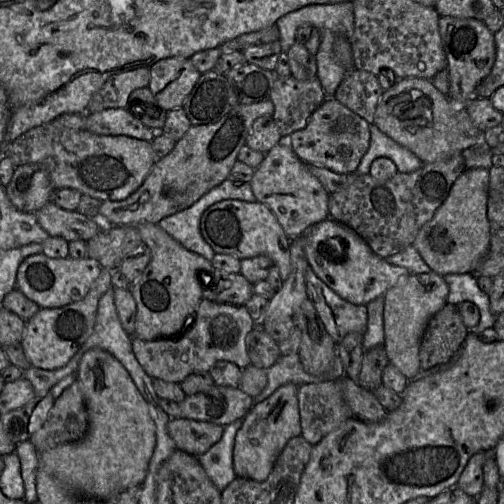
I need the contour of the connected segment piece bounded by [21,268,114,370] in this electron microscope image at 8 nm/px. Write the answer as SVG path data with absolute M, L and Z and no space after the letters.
M103 268L83 299L59 308L41 308L27 321L21 344L30 367L55 370L64 367L72 359L93 333L99 300L112 286L113 271Z

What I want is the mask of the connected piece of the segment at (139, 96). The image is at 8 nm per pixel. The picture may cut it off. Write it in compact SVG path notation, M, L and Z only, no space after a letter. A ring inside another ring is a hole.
M149 87L134 90L126 108L136 119L153 130L162 130L169 112L157 103Z

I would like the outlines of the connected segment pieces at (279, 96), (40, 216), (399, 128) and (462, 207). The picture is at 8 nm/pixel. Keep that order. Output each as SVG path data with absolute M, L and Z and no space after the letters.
M293 76L276 77L270 100L274 104L274 121L279 127L281 136L288 137L306 127L315 110L327 99L319 81L300 81Z
M51 201L36 212L36 218L49 236L61 237L68 242L88 241L102 230L103 224L98 218L64 210Z
M415 77L398 79L390 89L383 92L375 110L373 124L412 151L423 163L433 163L473 147L481 141L483 133L475 126L465 106L441 93L433 86L431 79Z
M487 168L466 169L453 183L434 216L418 231L413 246L431 270L441 276L473 273L490 244L487 217L490 173Z

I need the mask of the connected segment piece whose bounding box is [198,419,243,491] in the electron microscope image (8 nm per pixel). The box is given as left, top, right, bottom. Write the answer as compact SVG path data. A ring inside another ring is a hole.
M237 419L224 426L224 433L220 441L198 456L207 475L220 491L237 478L233 467L233 449L236 434L242 423L242 419Z

